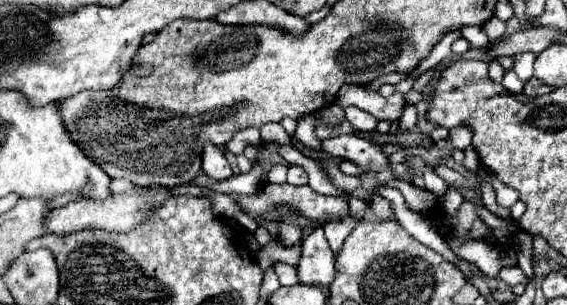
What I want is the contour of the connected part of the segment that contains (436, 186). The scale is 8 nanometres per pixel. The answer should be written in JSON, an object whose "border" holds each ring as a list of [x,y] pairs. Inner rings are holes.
{"border":[[[424,165],[424,169],[422,169],[422,177],[424,177],[424,183],[426,183],[426,189],[428,189],[428,191],[436,193],[438,197],[446,193],[448,185],[434,173],[434,169],[432,169],[430,165]]]}

